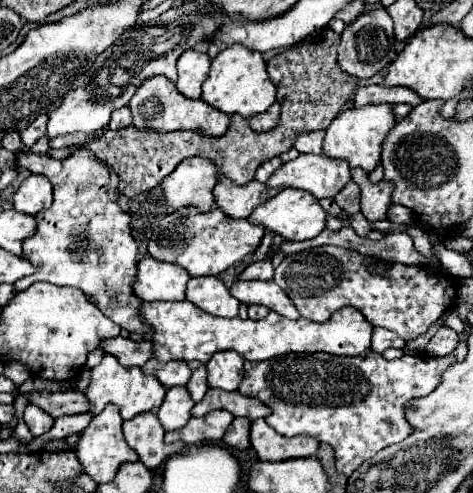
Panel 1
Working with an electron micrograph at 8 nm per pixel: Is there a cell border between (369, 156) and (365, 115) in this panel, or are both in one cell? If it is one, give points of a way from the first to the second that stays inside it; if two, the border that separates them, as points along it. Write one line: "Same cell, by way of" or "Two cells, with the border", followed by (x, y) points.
Same cell, by way of (365, 159)

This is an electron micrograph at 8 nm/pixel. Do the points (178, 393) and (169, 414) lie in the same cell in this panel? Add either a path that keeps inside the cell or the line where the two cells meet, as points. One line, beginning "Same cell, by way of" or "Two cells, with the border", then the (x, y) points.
Same cell, by way of (173, 404)

